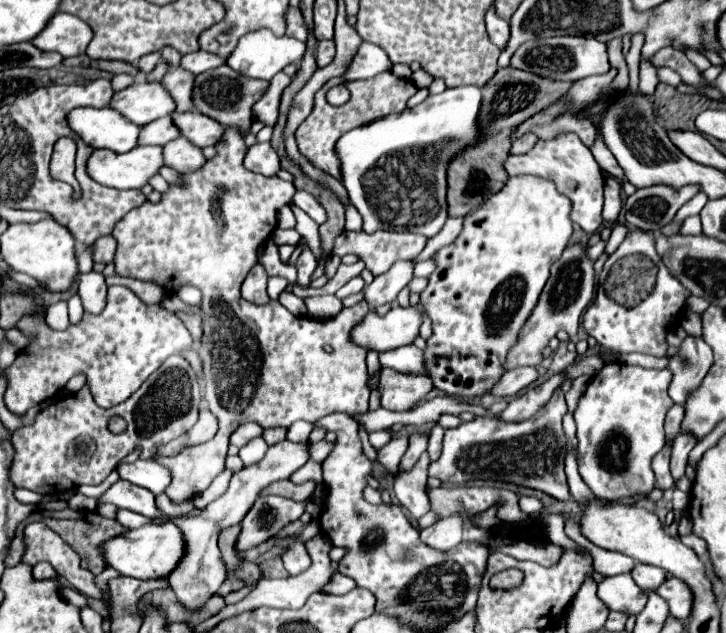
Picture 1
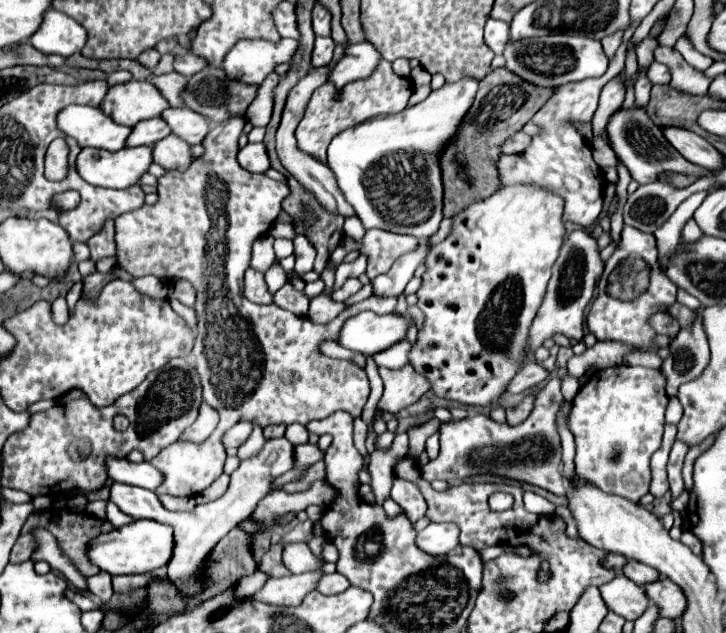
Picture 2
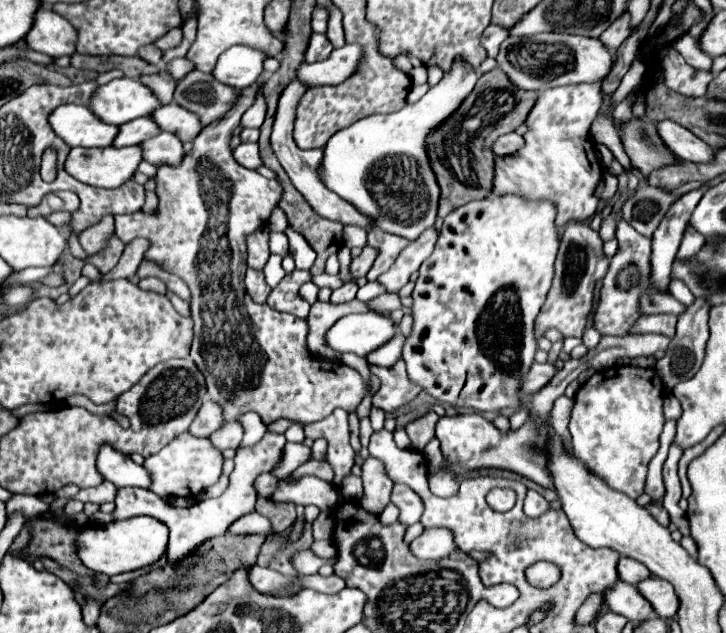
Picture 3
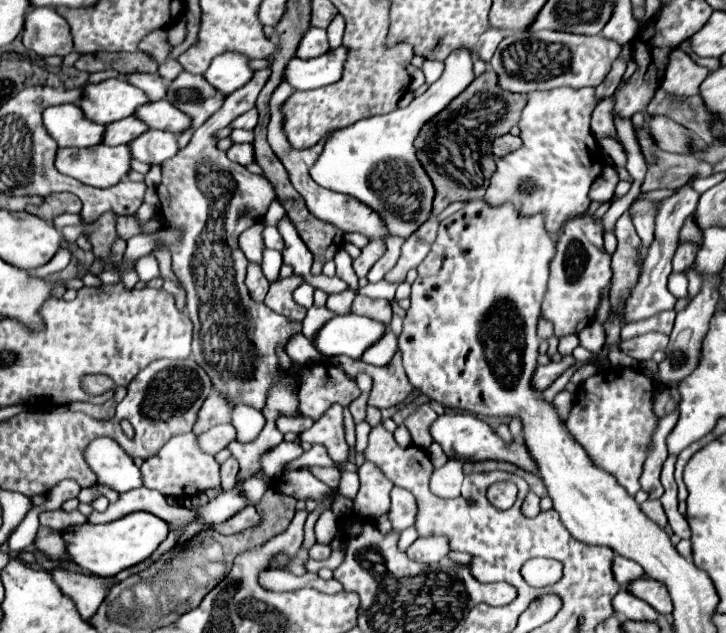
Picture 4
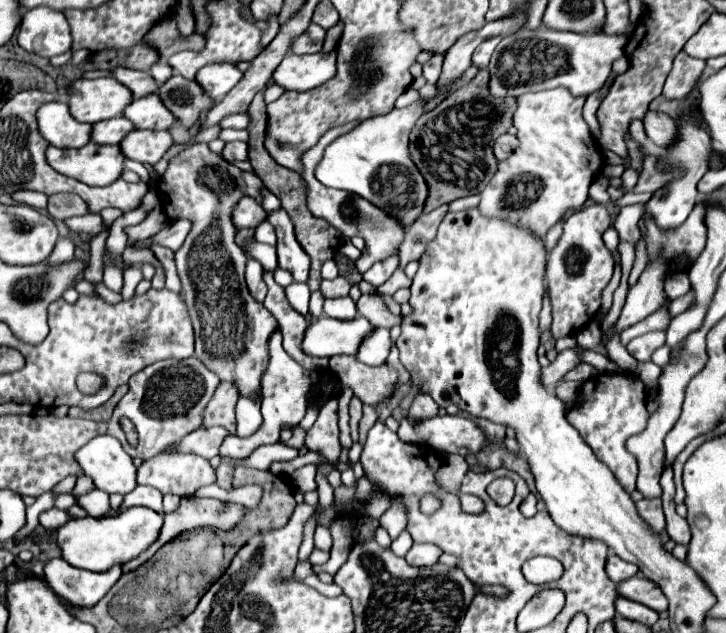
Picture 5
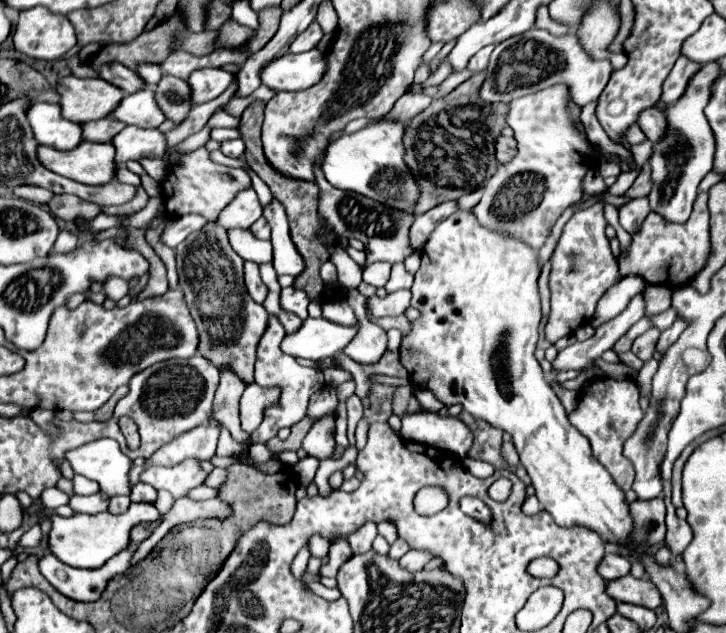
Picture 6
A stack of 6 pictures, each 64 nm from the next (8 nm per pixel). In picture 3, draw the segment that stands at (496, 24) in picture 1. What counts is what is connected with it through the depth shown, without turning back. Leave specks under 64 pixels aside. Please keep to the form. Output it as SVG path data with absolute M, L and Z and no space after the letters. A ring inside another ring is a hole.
M490 24L490 26L484 30L484 34L482 34L482 38L480 38L480 44L486 48L488 56L494 58L496 52L498 52L500 42L506 40L506 38L508 38L508 30L506 30L506 28L500 28L500 26L496 26L496 24Z

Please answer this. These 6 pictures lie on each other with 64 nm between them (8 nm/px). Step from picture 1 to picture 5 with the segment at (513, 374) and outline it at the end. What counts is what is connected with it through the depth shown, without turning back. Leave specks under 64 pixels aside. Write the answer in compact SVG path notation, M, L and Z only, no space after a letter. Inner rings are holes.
M574 346L574 348L568 348L568 350L562 350L558 352L556 360L548 366L548 368L542 368L542 380L544 380L544 386L548 390L552 390L556 386L556 382L566 374L570 372L572 368L576 368L582 360L580 360L580 352L584 348L580 346Z

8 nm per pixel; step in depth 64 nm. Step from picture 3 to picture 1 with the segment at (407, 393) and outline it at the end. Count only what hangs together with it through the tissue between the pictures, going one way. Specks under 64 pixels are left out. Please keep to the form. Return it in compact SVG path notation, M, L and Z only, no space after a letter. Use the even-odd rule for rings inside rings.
M390 368L380 370L382 408L402 412L414 408L430 390L432 380L426 374L400 374Z

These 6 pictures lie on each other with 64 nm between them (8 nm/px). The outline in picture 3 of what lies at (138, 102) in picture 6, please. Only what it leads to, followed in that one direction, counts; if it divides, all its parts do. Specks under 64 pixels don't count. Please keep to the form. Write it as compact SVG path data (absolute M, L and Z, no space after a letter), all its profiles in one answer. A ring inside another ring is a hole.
M162 104L150 114L150 118L156 120L160 130L172 132L184 142L194 140L196 132L200 132L200 126L202 126L200 120L192 112L188 112L186 108L178 104Z

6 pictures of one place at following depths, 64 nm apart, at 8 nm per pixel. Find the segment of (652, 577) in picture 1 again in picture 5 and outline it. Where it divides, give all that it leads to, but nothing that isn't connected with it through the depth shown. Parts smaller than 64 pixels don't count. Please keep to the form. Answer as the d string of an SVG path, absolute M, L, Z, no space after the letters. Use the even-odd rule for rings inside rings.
M610 554L608 560L606 560L606 574L608 574L608 578L610 578L612 582L616 582L616 584L622 582L622 580L632 578L636 572L638 572L636 564L626 562L626 560L622 560L622 558L616 556L616 554Z

